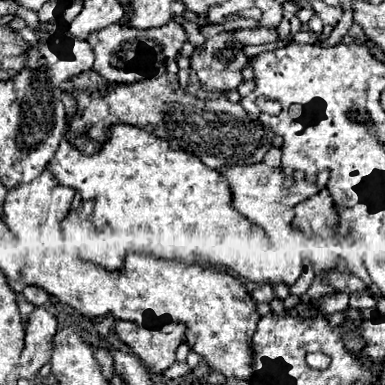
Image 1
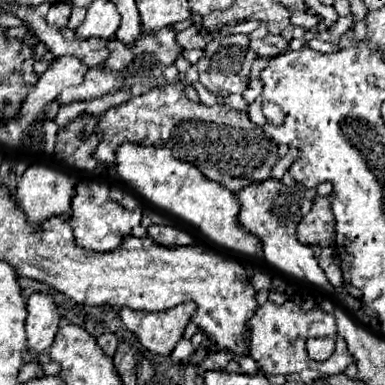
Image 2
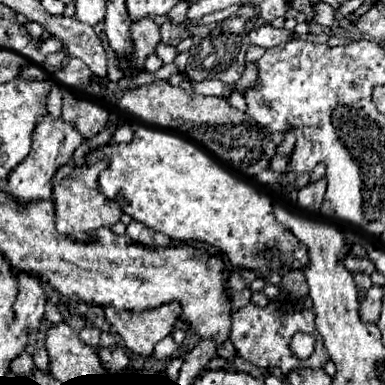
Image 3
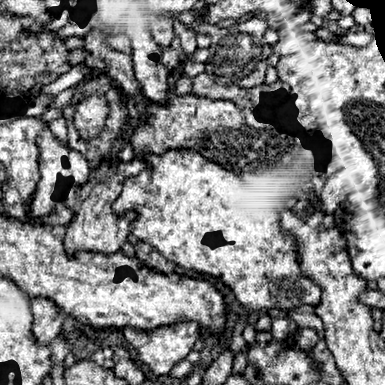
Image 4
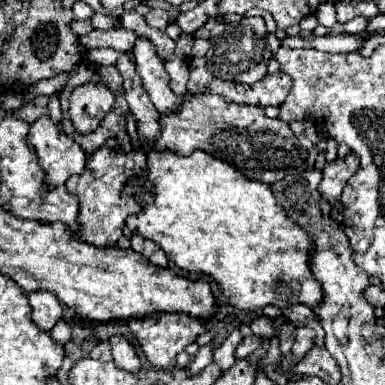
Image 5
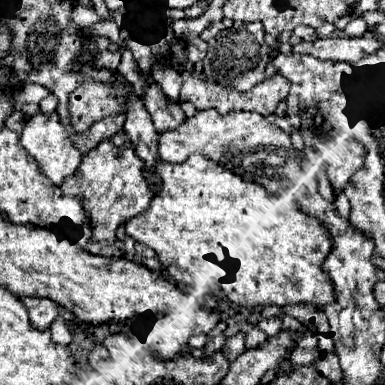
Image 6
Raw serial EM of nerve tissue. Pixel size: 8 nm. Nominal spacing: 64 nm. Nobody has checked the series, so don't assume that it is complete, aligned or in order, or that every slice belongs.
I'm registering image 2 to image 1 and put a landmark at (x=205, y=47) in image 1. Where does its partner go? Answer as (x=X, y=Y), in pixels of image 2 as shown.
(x=207, y=56)

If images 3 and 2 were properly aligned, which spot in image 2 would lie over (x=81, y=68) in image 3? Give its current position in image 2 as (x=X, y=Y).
(x=91, y=81)

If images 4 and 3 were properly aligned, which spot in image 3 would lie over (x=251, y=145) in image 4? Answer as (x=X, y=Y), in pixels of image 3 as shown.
(x=231, y=145)

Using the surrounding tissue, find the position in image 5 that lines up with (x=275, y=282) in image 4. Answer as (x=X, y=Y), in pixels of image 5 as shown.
(x=273, y=277)

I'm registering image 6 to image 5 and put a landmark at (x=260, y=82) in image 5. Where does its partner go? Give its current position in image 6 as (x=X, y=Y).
(x=255, y=87)

